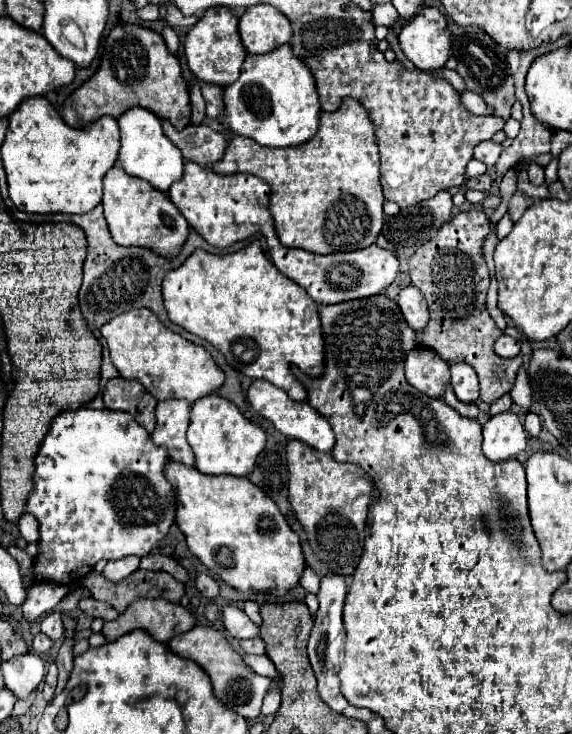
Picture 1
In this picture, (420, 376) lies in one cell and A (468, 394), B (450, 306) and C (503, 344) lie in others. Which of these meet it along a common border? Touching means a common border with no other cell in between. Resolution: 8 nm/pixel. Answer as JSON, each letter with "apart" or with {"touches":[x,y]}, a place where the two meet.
{"A":{"touches":[449,372]},"B":{"touches":[434,351]},"C":"apart"}

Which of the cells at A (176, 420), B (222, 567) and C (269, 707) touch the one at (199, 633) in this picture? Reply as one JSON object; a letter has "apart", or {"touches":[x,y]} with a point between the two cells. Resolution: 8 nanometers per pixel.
{"A":"apart","B":"apart","C":{"touches":[265,697]}}

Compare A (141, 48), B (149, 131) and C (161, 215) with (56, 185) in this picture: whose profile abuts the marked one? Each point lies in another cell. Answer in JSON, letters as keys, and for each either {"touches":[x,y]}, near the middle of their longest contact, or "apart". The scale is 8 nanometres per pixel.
{"A":{"touches":[84,126]},"B":{"touches":[119,140]},"C":{"touches":[102,184]}}

